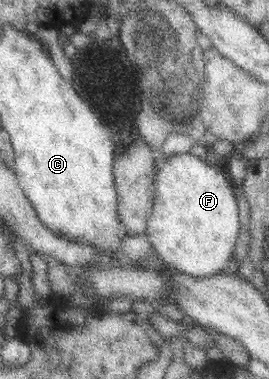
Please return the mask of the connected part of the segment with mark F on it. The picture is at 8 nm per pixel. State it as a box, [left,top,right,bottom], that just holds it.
[145,153,240,278]

